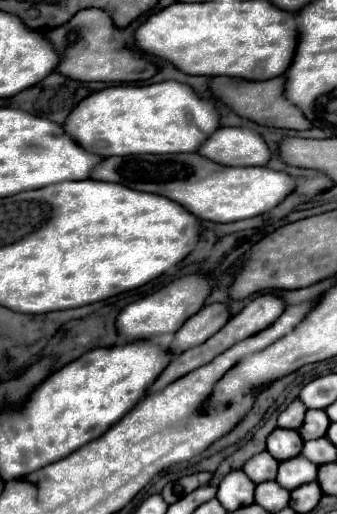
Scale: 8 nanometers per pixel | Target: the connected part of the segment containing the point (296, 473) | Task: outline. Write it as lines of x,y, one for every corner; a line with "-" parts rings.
296,456
296,458
290,458
288,462
280,462
276,482
280,486
284,486
286,490
294,490
302,484
314,482
316,470
318,470
318,466
312,466
312,462
304,460
302,456

